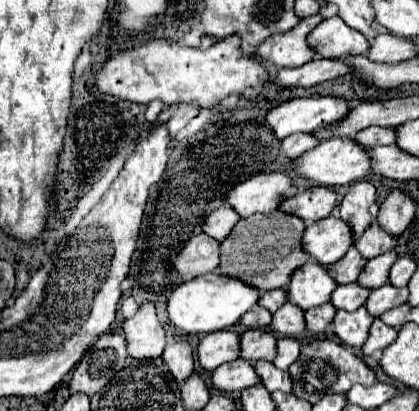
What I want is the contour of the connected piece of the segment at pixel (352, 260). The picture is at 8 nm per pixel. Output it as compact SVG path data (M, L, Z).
M352 247L352 249L348 249L348 253L340 261L336 261L336 265L330 265L328 271L342 285L344 283L354 283L360 275L360 269L364 269L366 263L368 261L364 257L360 257L360 251Z

